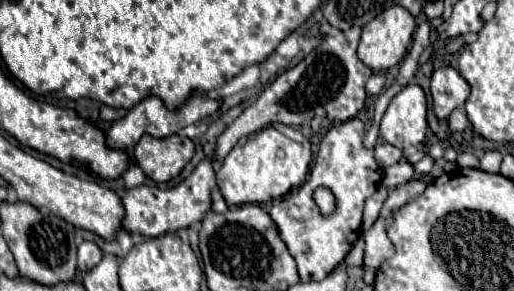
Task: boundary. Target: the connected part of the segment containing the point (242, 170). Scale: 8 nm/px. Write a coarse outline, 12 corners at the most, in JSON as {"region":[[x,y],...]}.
{"region":[[275,123],[239,140],[217,170],[229,206],[297,188],[311,143]]}

